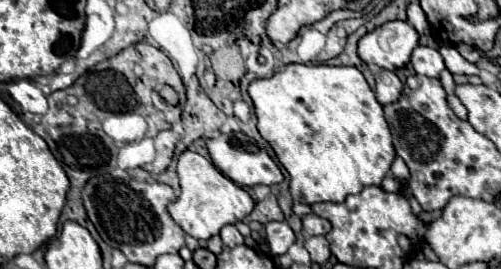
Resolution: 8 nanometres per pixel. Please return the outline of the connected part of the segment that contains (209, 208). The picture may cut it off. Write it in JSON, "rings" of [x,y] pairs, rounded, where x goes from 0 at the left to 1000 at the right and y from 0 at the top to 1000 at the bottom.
{"rings":[[[369,558],[357,580],[353,647],[357,647],[357,677],[361,677],[361,721],[349,751],[337,758],[337,796],[385,885],[417,892],[421,877],[433,877],[445,840],[473,833],[509,766],[505,736],[481,691],[473,691],[453,654],[445,654],[425,617],[421,595],[413,595],[409,580],[401,580],[393,565]]]}

